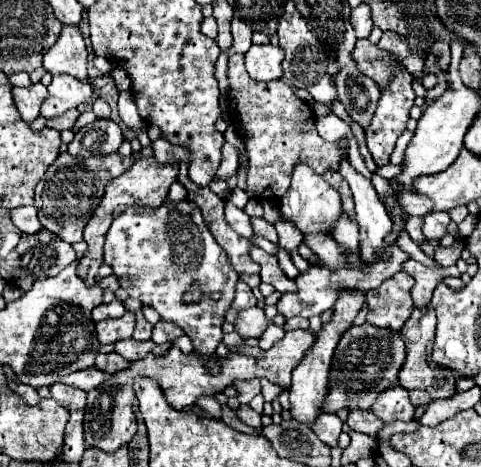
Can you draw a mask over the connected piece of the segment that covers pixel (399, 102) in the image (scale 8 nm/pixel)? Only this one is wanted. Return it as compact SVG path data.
M392 63L390 67L394 79L388 87L380 89L380 101L378 101L378 109L376 109L376 115L372 117L372 123L370 127L366 127L366 143L368 143L368 149L372 153L372 159L378 167L386 165L392 151L394 151L394 145L396 145L396 139L406 131L406 123L410 119L410 109L414 105L414 91L412 91L412 75L406 71L406 69L400 69L398 63Z

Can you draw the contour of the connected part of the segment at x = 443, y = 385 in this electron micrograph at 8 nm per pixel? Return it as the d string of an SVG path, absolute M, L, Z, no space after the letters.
M428 303L424 309L414 307L410 319L404 323L402 327L402 339L406 343L406 359L404 365L398 373L398 381L402 387L406 387L412 395L412 403L414 405L422 405L428 401L436 401L436 399L448 399L452 395L456 395L456 377L452 373L452 369L440 367L436 363L432 363L430 355L432 355L432 343L434 343L434 327L436 327L436 315L432 305Z

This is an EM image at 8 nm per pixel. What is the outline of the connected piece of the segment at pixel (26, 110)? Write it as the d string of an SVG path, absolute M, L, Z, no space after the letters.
M32 83L26 89L14 87L12 95L14 95L14 103L18 107L20 117L26 123L32 123L40 115L40 103L44 103L44 99L48 97L48 91L42 83Z

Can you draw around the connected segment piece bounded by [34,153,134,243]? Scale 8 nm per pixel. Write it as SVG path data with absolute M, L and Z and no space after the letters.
M68 153L58 155L58 159L48 167L46 175L36 185L34 205L38 209L38 219L44 229L54 233L56 237L64 239L66 243L82 241L82 231L92 217L98 201L104 195L104 187L108 181L124 173L134 163L134 157L120 159L118 153L104 155L104 157L90 157L90 159L74 159Z

